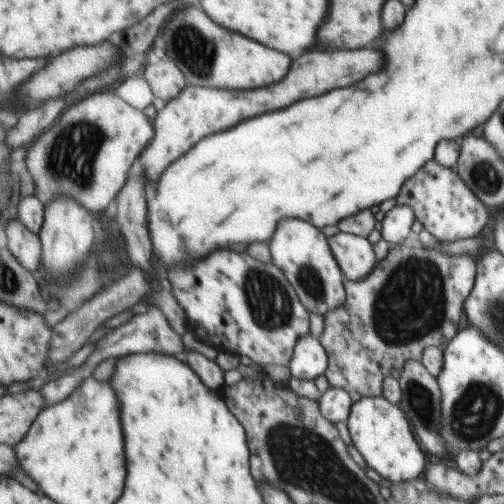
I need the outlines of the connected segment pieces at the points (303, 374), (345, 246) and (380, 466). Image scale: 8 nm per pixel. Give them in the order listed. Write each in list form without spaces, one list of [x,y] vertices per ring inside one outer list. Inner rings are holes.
[[[308,335],[296,346],[289,368],[291,377],[314,381],[327,373],[329,364],[329,354],[319,338]]]
[[[339,231],[329,238],[329,244],[345,278],[360,281],[374,269],[375,256],[365,237]]]
[[[381,395],[364,397],[353,401],[346,423],[351,434],[351,445],[357,449],[365,465],[390,484],[414,481],[421,472],[425,472],[425,456],[411,434],[404,413]]]

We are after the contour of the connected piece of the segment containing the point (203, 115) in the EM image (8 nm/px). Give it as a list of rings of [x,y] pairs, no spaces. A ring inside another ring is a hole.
[[[365,48],[365,50],[309,50],[301,58],[297,58],[291,66],[291,74],[275,86],[259,88],[259,90],[226,90],[211,88],[205,86],[195,86],[191,83],[177,96],[176,99],[168,102],[163,108],[160,108],[156,114],[154,128],[156,131],[155,139],[150,143],[148,148],[142,153],[141,162],[145,176],[149,184],[157,186],[165,170],[177,162],[181,156],[185,156],[201,138],[209,134],[217,134],[229,128],[235,128],[239,122],[261,116],[265,112],[281,110],[287,108],[299,100],[305,98],[315,98],[321,96],[329,90],[353,84],[355,80],[361,80],[363,76],[377,72],[381,64],[381,54],[377,48]],[[343,62],[347,74],[351,74],[351,82],[343,82]]]

